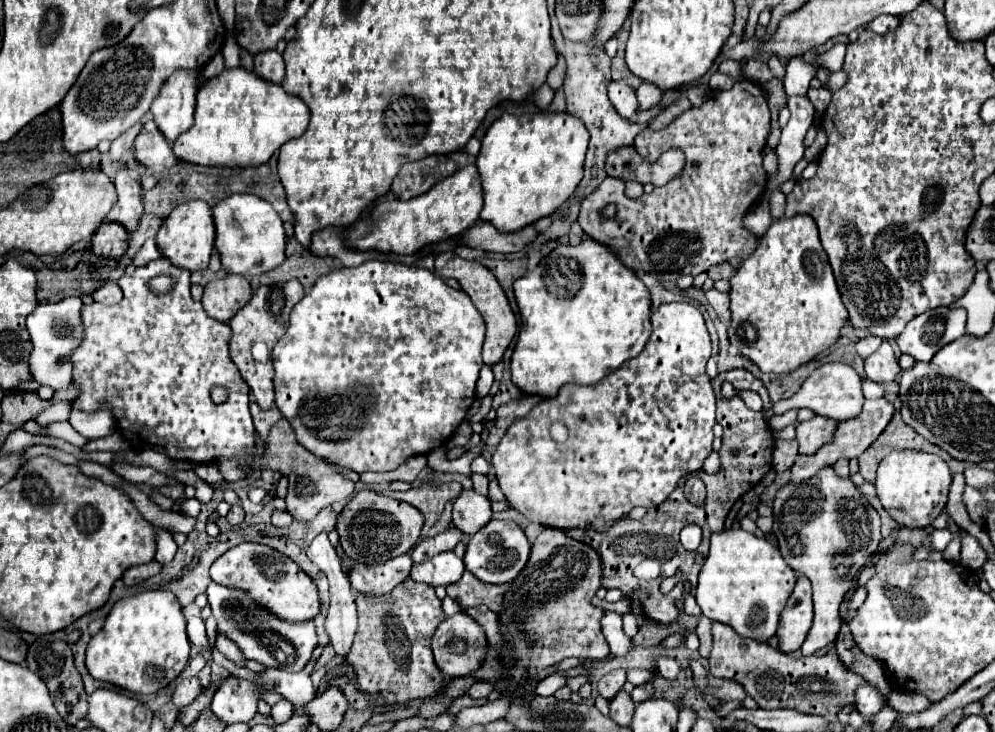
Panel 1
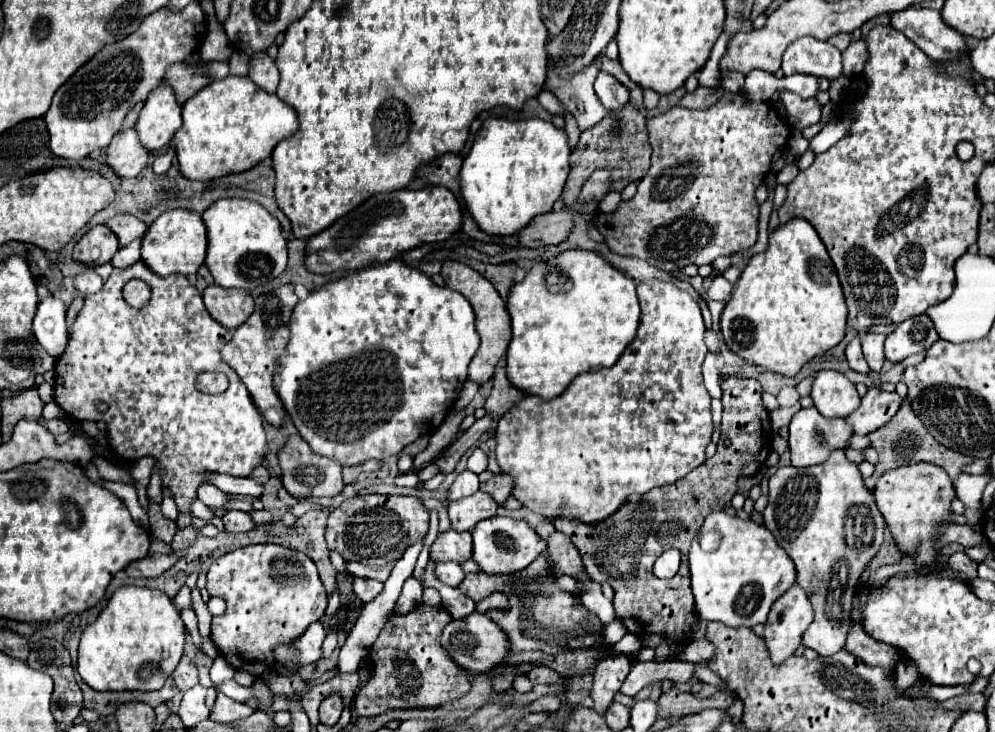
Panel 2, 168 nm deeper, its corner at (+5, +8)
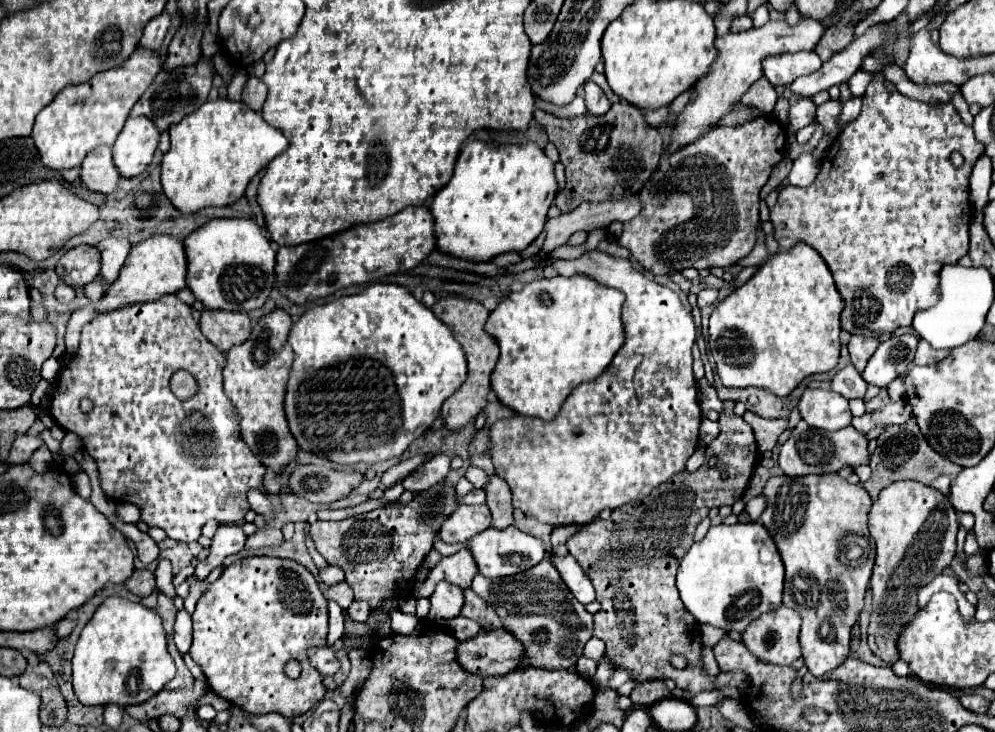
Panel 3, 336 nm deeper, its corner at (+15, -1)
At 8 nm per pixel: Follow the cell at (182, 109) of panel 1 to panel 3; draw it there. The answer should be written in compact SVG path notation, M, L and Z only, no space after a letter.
M148 118L126 120L124 130L112 146L112 158L118 174L122 178L134 178L146 170L152 162L154 150L158 148L160 132Z

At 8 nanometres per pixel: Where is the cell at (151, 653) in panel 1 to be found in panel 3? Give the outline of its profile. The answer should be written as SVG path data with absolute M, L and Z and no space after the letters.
M120 596L106 598L92 620L84 626L72 660L72 682L78 700L86 706L96 704L142 704L158 694L176 674L176 666L166 648L166 632L160 616Z

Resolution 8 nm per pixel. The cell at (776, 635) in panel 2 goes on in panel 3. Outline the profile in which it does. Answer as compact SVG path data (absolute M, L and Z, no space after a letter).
M780 606L778 610L752 620L742 632L742 642L758 660L790 666L802 656L798 632L800 616L794 610Z

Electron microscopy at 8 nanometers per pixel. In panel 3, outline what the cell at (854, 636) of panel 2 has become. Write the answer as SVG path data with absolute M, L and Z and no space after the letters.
M892 482L874 500L868 528L876 542L876 564L870 580L874 614L868 646L880 660L894 664L900 658L898 638L918 612L918 594L906 590L926 586L950 566L956 554L958 516L944 494L920 482Z

